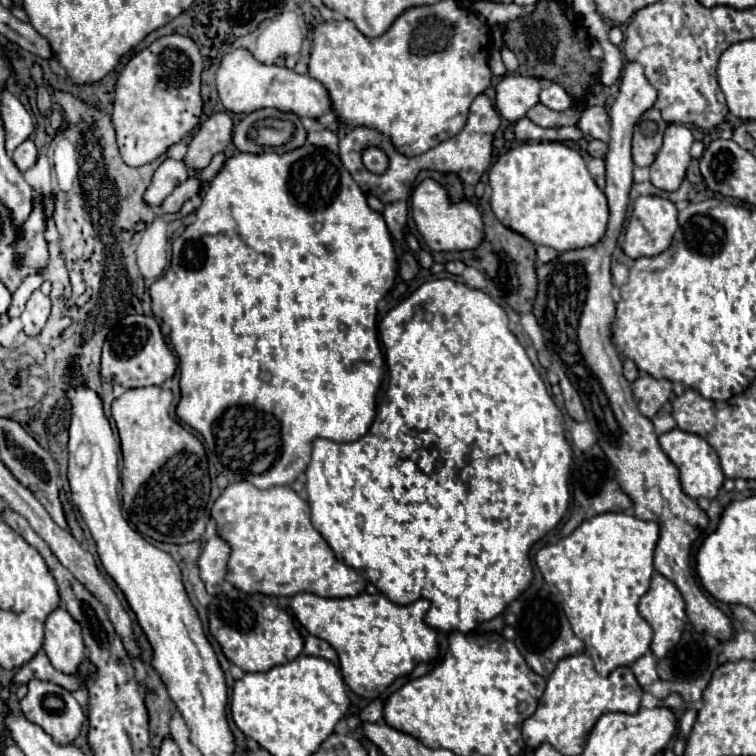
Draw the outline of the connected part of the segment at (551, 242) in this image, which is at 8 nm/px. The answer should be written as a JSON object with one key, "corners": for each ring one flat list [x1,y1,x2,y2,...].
{"corners":[[526,142,518,148,502,154,496,164,490,168,490,206,496,218,512,228,514,232,526,236,532,244,550,246,558,252,594,246,608,224,608,204,604,192,592,180,584,158,570,146,562,142]]}

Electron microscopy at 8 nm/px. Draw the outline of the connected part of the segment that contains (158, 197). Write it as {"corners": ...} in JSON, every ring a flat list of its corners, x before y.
{"corners":[[166,158,158,170,154,172,154,178,152,178,152,184,150,188,146,190,144,194,144,200,150,204,150,206,160,206,164,202,164,198,178,186,182,184,184,180,188,178,188,168,182,160,172,160,172,158]]}

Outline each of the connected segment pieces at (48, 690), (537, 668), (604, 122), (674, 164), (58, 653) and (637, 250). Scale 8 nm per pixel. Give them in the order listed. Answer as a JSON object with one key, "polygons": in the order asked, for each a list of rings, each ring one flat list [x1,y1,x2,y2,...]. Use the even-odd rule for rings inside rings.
{"polygons":[[[30,680,28,682,28,694,18,704,20,704,20,710,28,722,38,724,46,734,50,734,54,738,54,742,58,742,62,746,72,744,74,738,80,734,80,728,84,722,82,706,74,700,74,696,70,692,66,692,64,688,60,688,52,682]],[[540,588,534,594,522,596,518,602,512,604,512,610,518,616,518,622,514,626,516,628,514,642,520,650,520,654,524,656,526,664,542,678,548,678,562,658,584,652,584,642,574,636,560,600,554,594,550,594,548,588]],[[590,106,582,112,580,120,576,122,576,128,584,134,584,136,592,136,598,138,602,142,608,142,608,132,610,132,610,122,608,122,608,114,602,106]],[[670,124,664,132,664,144,650,166,650,180,656,188,674,192,684,180,690,164,690,146,694,142,692,132,682,124]],[[56,608,48,616,44,630,44,652,50,664,64,674,74,674,84,662,84,648,78,622,64,608]],[[640,196,634,202,634,210,632,210,626,234,624,234,622,248,630,258,656,256,670,246,676,228,678,228,678,210,676,210,674,202,670,202,668,198,662,198,662,196]]]}

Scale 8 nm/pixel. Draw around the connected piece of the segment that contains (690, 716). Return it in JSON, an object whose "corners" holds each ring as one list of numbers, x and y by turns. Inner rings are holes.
{"corners":[[688,708,686,712,684,712,684,716,682,716,682,720,680,720,680,732,682,734,688,734,690,730,692,730,692,724,694,724,694,720,696,720,696,708]]}

